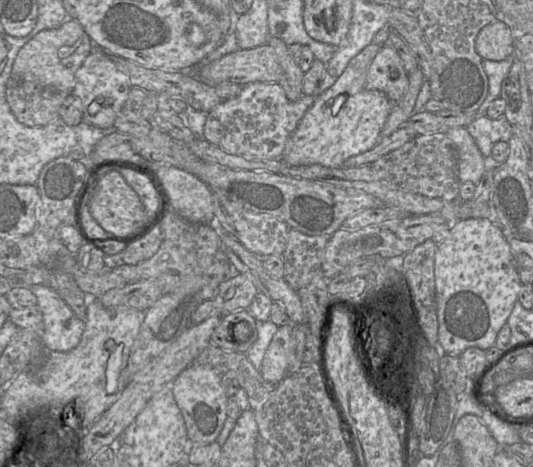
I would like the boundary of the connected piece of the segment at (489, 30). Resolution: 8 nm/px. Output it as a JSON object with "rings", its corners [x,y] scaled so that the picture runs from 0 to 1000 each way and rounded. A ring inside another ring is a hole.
{"rings":[[[929,43],[899,66],[891,107],[904,126],[944,131],[962,120],[966,90],[961,62],[949,49]]]}

